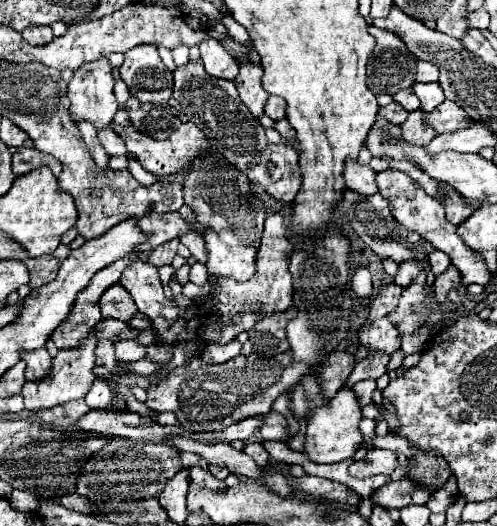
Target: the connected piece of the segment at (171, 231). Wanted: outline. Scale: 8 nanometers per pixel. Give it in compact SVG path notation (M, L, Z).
M178 212L168 214L148 214L146 218L140 218L140 224L144 224L144 230L148 230L150 238L135 248L136 252L144 252L156 248L162 242L168 242L172 238L180 238L186 232L196 232L202 238L206 236L208 226L196 222L196 226L188 224Z

